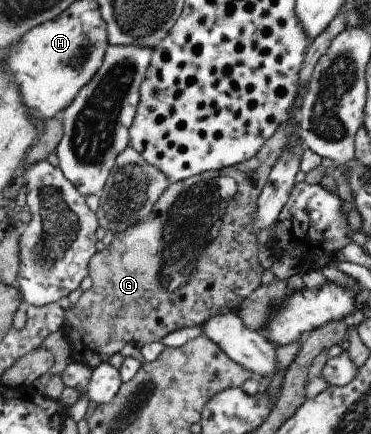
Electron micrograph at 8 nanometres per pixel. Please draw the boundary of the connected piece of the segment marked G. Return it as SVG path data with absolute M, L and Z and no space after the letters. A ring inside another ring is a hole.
M302 95L300 99L296 99L296 107L292 109L292 115L288 115L288 119L278 127L278 131L264 143L264 147L258 151L258 155L255 158L249 159L247 162L242 162L239 166L230 166L220 171L205 171L203 174L182 180L179 182L172 182L172 187L166 189L162 194L162 197L156 202L154 211L145 219L140 220L138 223L129 227L122 233L115 233L112 242L109 246L106 246L103 250L97 251L90 262L90 278L93 281L93 286L83 293L83 296L74 305L71 305L66 311L66 319L63 324L63 328L66 329L66 338L70 341L71 356L75 362L81 362L83 365L92 369L99 367L102 363L109 362L109 360L120 353L128 343L142 347L152 342L162 342L165 339L178 331L178 329L184 328L196 328L204 325L207 321L210 321L212 317L216 315L224 315L226 313L232 313L239 310L242 303L255 291L258 290L262 284L262 277L264 277L264 269L258 261L258 251L260 247L258 244L258 233L260 230L254 226L253 231L251 227L251 219L258 213L259 197L262 190L268 183L271 171L275 166L275 163L283 153L283 150L287 147L289 139L296 136L299 130L298 127L298 114L300 105L302 104ZM158 277L164 277L164 289L162 285L158 283Z

